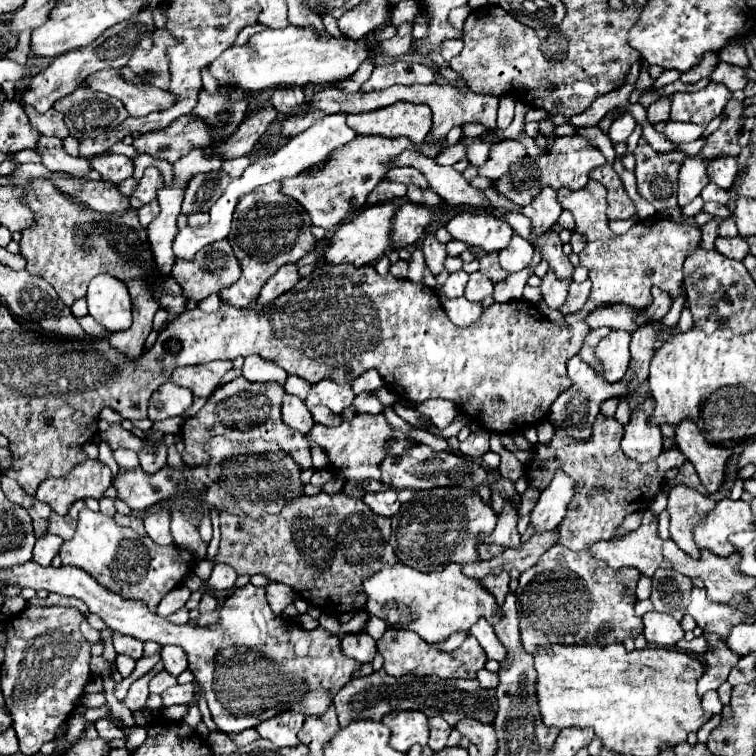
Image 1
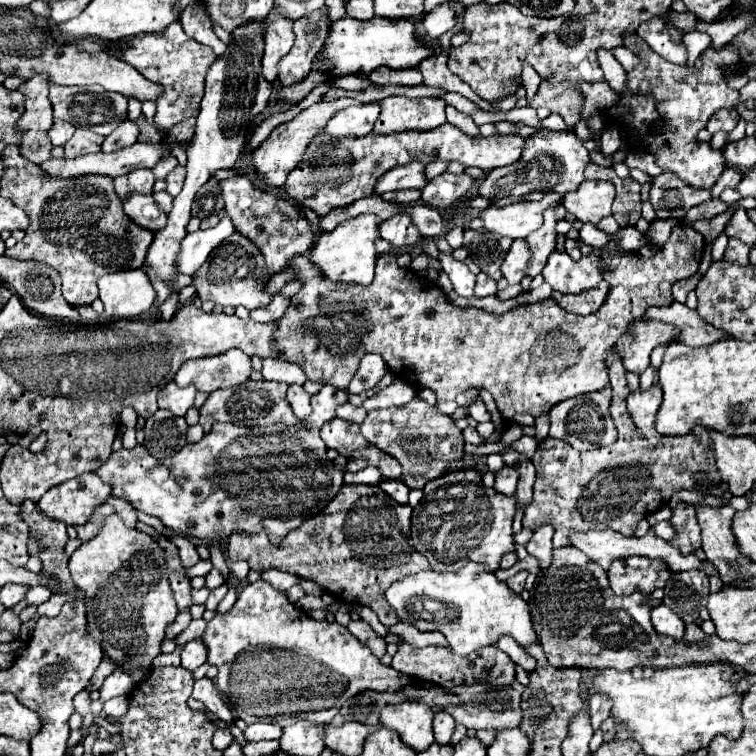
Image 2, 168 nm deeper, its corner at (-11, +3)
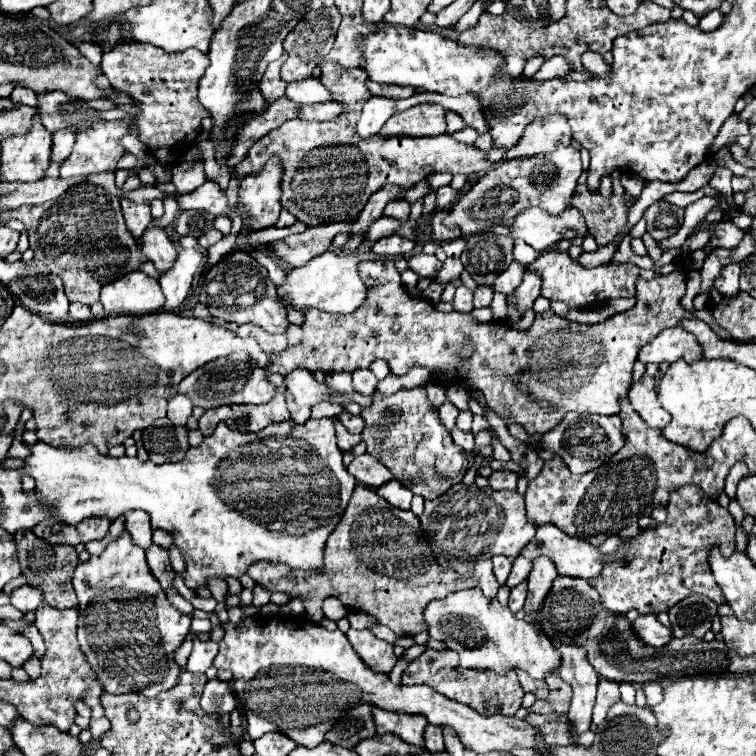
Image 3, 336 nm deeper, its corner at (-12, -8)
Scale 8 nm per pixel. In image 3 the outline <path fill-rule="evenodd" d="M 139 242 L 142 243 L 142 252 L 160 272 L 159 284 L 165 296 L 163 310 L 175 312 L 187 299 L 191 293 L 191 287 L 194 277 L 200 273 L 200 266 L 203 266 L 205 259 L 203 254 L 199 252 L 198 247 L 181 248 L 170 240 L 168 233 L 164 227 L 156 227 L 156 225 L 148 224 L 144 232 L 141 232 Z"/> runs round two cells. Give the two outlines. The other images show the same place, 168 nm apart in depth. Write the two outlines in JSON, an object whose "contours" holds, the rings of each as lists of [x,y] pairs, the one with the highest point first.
{"contours":[[[[150,222],[144,232],[141,232],[139,242],[142,243],[144,256],[153,263],[158,272],[166,271],[173,265],[178,247],[170,240],[164,227],[156,227]]],[[[178,247],[177,257],[168,270],[161,272],[159,284],[165,296],[163,310],[175,312],[191,293],[194,277],[205,259],[198,247]]]]}

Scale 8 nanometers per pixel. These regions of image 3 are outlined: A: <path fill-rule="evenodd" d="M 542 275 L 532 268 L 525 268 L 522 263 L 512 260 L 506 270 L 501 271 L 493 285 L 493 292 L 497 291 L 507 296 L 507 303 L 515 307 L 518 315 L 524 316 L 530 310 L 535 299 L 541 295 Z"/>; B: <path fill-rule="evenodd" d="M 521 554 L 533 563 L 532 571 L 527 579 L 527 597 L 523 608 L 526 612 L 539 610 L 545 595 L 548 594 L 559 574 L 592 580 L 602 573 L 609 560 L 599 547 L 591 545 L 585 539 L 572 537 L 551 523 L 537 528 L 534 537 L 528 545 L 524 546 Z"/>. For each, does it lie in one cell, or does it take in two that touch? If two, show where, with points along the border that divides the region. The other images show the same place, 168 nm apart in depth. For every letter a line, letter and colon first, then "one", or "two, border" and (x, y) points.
A: two, border (525, 268), (519, 284), (507, 296)
B: two, border (531, 560), (536, 556), (546, 555), (555, 565), (558, 574)

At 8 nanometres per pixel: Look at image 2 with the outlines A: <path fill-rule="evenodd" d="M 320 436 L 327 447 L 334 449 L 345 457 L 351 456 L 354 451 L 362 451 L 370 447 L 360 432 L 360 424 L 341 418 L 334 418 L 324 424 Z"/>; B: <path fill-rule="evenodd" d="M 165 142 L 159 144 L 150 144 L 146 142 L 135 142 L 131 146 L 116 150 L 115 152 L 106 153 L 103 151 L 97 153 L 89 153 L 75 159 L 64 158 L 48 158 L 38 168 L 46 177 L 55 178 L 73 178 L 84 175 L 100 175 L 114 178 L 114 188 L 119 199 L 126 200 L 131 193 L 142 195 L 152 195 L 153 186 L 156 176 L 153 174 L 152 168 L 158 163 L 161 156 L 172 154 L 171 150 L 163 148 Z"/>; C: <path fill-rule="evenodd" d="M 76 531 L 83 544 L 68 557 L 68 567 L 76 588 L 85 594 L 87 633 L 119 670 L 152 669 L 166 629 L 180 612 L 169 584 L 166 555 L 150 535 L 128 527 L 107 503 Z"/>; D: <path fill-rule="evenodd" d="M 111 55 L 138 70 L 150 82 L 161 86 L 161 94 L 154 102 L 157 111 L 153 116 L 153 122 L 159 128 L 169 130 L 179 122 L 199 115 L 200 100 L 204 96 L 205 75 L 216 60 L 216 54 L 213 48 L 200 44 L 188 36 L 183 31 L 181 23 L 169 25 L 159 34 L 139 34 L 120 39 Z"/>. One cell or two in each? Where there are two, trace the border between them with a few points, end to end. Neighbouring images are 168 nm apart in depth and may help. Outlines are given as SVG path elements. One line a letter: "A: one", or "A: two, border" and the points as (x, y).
A: one
B: two, border (151, 169), (147, 167), (132, 169), (122, 175), (118, 175), (114, 179)
C: two, border (115, 513), (112, 513), (103, 522), (96, 535), (83, 543)
D: one

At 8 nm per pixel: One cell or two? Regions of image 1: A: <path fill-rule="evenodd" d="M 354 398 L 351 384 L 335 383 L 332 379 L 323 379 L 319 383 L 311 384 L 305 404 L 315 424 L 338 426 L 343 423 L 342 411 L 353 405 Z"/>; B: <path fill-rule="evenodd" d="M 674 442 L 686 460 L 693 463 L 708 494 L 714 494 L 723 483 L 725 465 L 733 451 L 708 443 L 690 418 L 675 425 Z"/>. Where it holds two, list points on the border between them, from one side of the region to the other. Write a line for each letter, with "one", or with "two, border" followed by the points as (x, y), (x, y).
A: two, border (309, 408), (315, 405), (325, 405), (340, 415)
B: one

